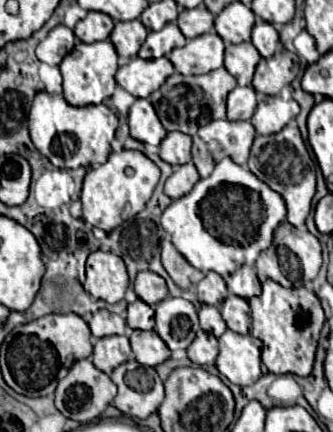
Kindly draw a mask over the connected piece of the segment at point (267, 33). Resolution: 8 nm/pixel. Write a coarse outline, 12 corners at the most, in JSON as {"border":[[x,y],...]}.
{"border":[[256,19],[252,43],[262,57],[272,57],[278,31],[272,23]]}

